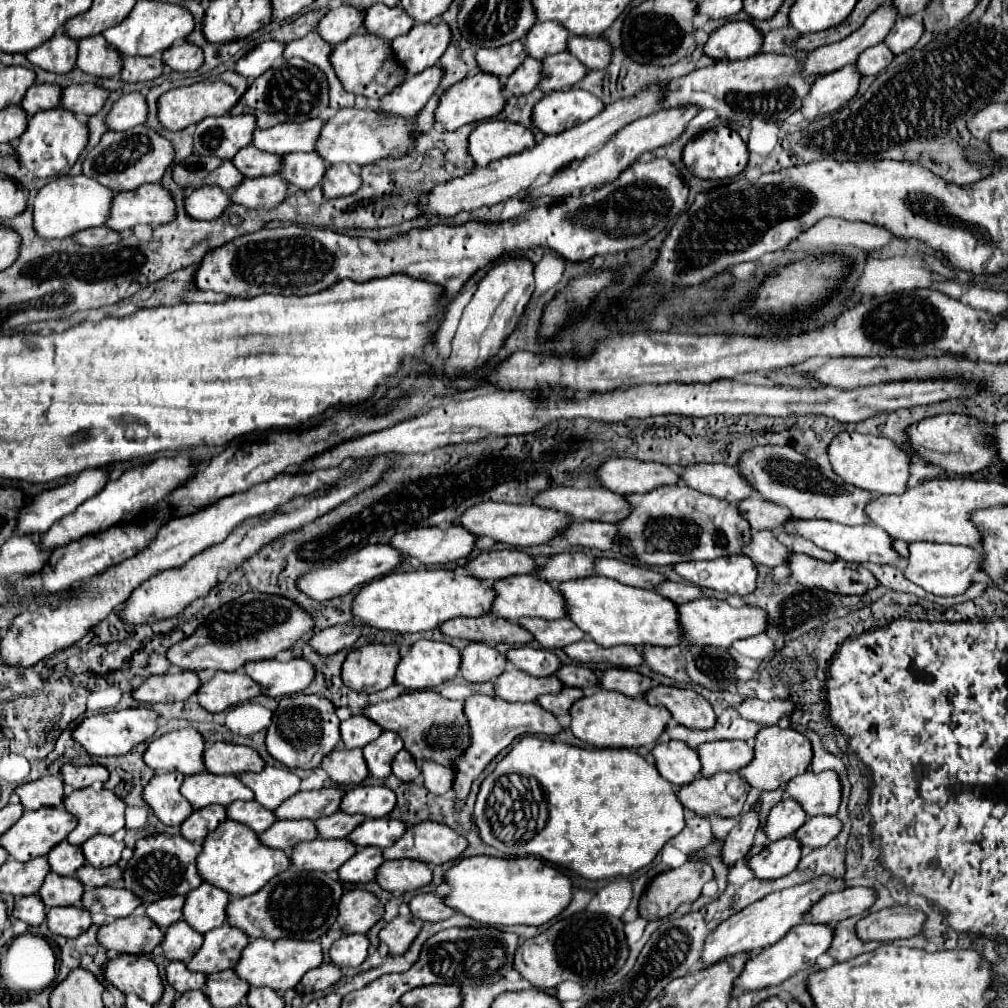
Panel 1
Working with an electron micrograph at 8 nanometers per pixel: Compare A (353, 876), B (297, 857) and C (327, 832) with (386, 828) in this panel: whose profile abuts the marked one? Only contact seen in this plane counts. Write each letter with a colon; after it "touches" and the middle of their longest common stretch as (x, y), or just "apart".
A: touches (372, 846)
B: touches (352, 842)
C: touches (355, 828)

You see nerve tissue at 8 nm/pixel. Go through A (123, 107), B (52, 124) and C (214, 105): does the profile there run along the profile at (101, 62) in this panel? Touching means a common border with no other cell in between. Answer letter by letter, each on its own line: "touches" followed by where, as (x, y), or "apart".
A: apart
B: apart
C: apart

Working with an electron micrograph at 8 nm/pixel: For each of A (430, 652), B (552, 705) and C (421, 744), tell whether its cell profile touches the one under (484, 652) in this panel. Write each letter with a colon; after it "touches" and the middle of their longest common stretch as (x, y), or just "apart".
A: touches (460, 662)
B: apart
C: apart

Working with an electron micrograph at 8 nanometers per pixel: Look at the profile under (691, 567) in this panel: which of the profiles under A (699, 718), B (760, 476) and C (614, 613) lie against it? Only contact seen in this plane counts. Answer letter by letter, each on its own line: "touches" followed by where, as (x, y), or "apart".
A: apart
B: apart
C: apart

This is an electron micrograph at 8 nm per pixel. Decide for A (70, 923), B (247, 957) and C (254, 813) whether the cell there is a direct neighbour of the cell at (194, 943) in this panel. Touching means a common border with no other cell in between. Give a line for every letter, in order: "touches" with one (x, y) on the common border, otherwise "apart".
A: apart
B: apart
C: apart

